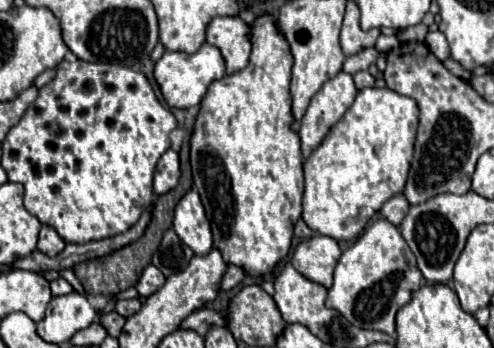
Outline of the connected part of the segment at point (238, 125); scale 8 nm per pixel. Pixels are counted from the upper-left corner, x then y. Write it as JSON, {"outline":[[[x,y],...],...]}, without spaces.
{"outline":[[[260,16],[252,26],[252,54],[250,64],[210,84],[200,112],[196,116],[194,134],[190,140],[190,162],[194,186],[200,194],[202,206],[212,226],[214,248],[222,254],[226,264],[244,268],[248,276],[262,278],[274,272],[278,262],[288,256],[294,236],[294,224],[302,214],[302,152],[300,138],[290,128],[290,68],[292,56],[288,42],[278,34],[272,16]]]}

